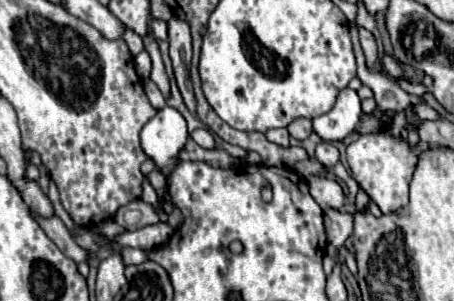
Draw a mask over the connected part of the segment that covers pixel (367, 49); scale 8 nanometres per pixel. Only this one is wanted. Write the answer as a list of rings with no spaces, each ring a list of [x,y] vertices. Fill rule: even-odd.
[[[358,27],[358,33],[360,33],[362,51],[364,51],[364,55],[366,55],[366,67],[372,71],[372,69],[374,69],[374,63],[376,63],[376,59],[378,59],[376,39],[374,39],[374,37],[362,37],[362,27]]]

